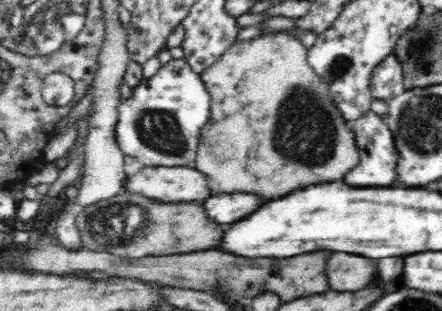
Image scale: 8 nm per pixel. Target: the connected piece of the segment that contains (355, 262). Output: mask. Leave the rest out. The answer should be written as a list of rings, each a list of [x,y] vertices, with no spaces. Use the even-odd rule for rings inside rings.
[[[333,253],[327,261],[327,277],[333,291],[359,291],[375,279],[375,261],[359,255]]]

